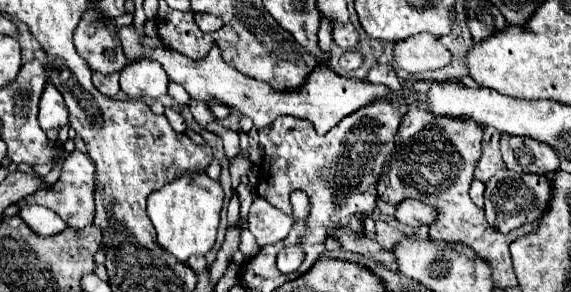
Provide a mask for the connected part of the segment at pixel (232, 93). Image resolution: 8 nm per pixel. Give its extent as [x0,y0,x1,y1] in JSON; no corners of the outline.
[117,24,387,136]

